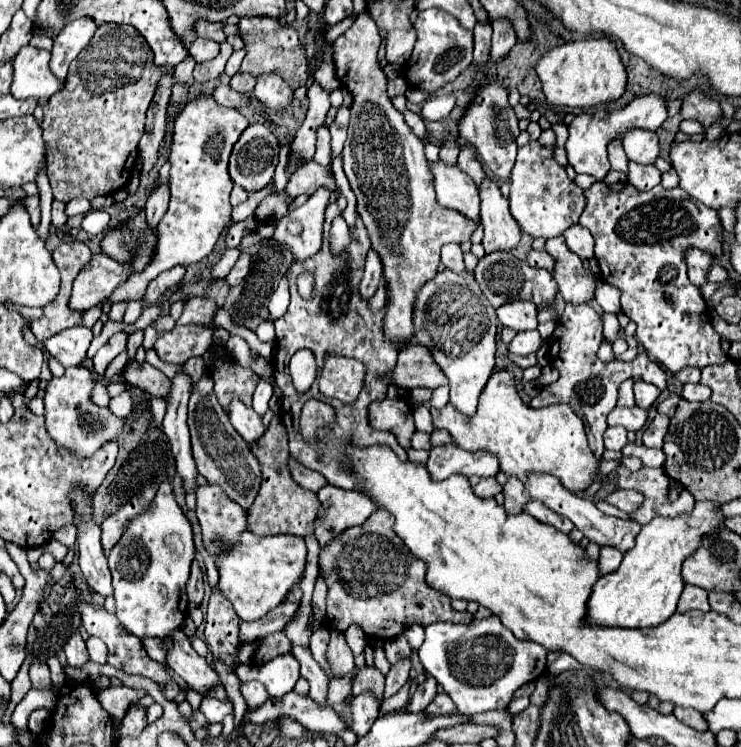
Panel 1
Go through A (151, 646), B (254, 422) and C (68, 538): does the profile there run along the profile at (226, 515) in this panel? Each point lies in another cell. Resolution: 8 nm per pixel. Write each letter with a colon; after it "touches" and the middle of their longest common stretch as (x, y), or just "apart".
A: apart
B: apart
C: apart

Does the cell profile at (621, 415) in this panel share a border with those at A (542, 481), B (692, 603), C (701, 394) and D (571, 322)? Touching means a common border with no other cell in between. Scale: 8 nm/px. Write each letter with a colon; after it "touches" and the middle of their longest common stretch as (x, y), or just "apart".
A: apart
B: apart
C: apart
D: touches (608, 415)

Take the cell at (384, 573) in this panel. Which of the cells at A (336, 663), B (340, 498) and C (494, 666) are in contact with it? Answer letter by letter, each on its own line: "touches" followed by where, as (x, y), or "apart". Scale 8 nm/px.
A: touches (337, 631)
B: touches (348, 527)
C: touches (450, 622)

